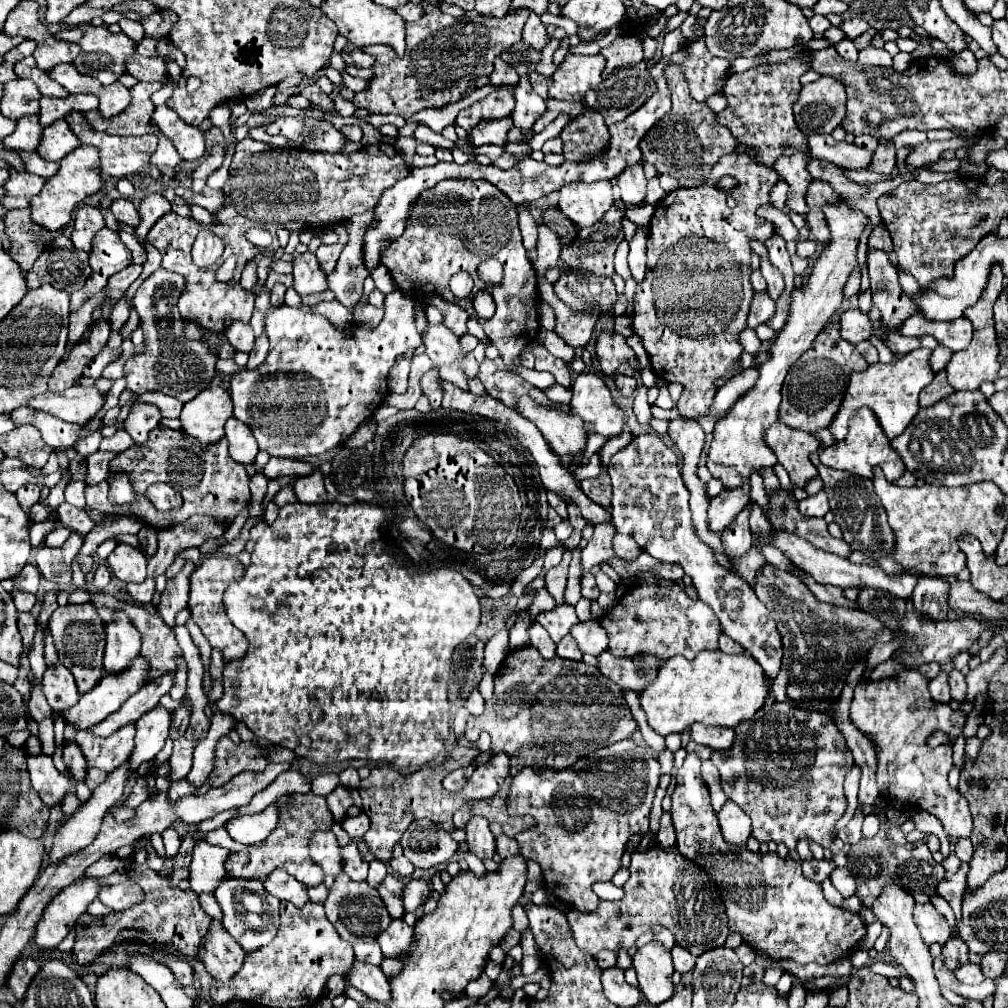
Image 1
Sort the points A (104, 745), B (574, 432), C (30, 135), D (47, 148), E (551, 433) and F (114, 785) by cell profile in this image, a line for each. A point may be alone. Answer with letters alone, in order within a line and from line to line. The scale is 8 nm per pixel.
A
B E
C
D
F

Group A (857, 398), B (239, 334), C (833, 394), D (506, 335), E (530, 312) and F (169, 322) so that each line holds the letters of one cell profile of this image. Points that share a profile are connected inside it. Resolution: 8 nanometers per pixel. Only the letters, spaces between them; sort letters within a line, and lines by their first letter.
A
B
C
D E
F

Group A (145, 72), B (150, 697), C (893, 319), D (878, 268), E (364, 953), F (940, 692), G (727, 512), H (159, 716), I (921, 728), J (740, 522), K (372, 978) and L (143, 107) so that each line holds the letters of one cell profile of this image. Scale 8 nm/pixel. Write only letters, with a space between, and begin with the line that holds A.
A
B
C D
E
F
G
H
I
J
K
L

